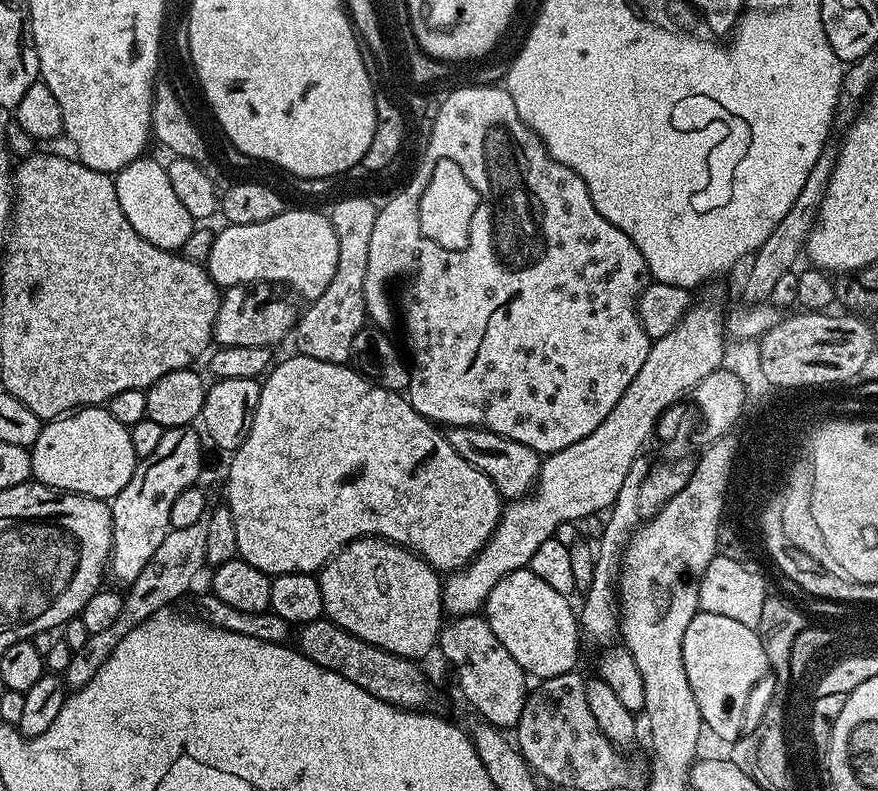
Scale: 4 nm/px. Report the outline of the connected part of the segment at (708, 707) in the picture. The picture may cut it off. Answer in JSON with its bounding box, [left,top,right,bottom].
[682,611,769,740]

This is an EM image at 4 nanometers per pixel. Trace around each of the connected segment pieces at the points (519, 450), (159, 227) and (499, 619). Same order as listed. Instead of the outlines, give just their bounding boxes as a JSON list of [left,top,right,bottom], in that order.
[[446,428,541,501],[115,158,194,252],[482,568,582,681]]

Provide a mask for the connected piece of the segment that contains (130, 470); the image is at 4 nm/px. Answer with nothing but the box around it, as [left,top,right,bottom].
[32,406,138,500]

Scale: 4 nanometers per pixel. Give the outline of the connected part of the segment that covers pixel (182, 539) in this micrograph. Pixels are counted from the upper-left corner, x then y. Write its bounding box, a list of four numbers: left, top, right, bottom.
[62,514,210,690]

